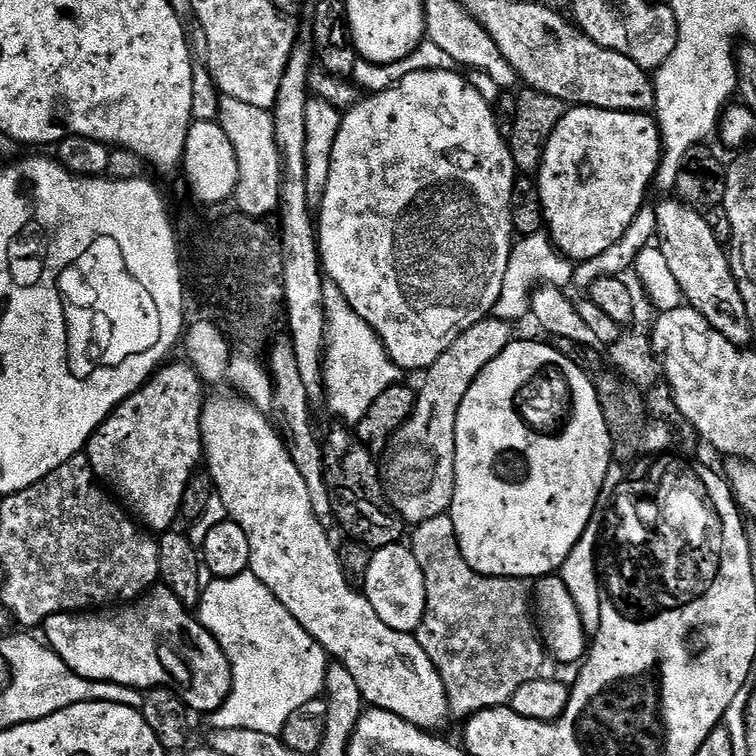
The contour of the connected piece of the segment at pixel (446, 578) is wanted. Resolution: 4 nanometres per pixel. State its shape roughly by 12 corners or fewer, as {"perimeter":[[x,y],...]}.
{"perimeter":[[451,515],[415,525],[414,635],[449,713],[505,707],[543,673],[529,585],[462,558]]}

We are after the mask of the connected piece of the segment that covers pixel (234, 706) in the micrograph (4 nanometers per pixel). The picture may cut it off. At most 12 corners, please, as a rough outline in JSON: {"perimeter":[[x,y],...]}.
{"perimeter":[[251,570],[198,619],[232,668],[213,729],[280,736],[328,653]]}

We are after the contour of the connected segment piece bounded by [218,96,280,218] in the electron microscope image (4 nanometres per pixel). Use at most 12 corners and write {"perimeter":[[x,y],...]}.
{"perimeter":[[223,97],[220,129],[238,162],[235,211],[268,218],[280,185],[264,184],[265,109]]}

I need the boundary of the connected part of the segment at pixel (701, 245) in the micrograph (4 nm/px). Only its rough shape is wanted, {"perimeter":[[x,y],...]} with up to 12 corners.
{"perimeter":[[655,205],[655,239],[685,301],[730,342],[753,325],[705,213]]}

